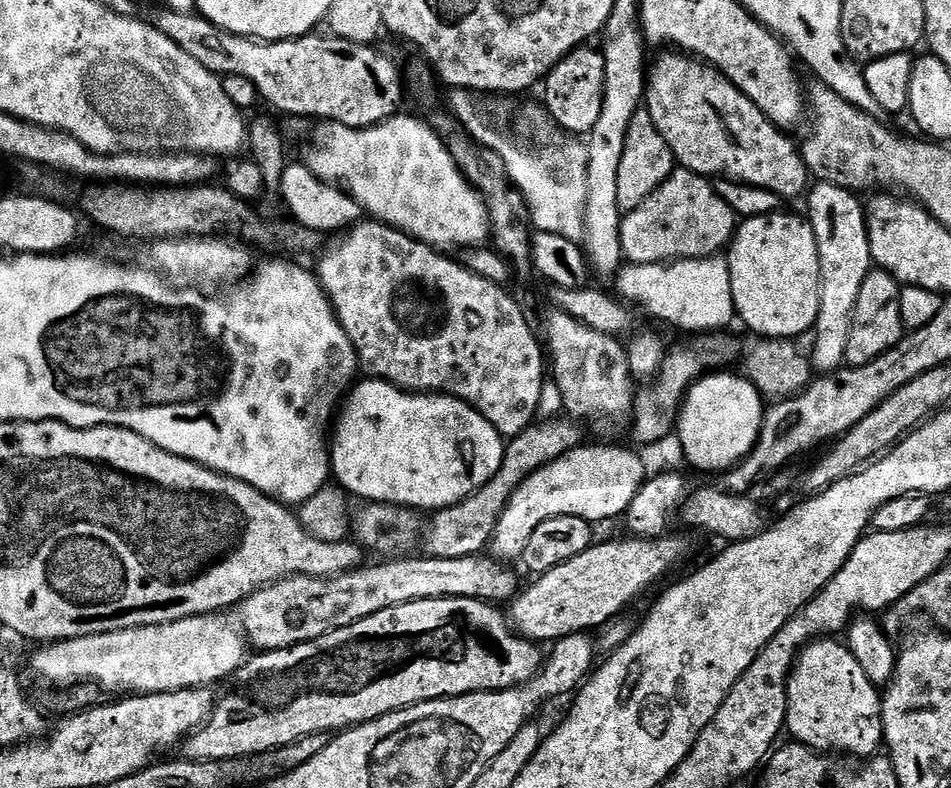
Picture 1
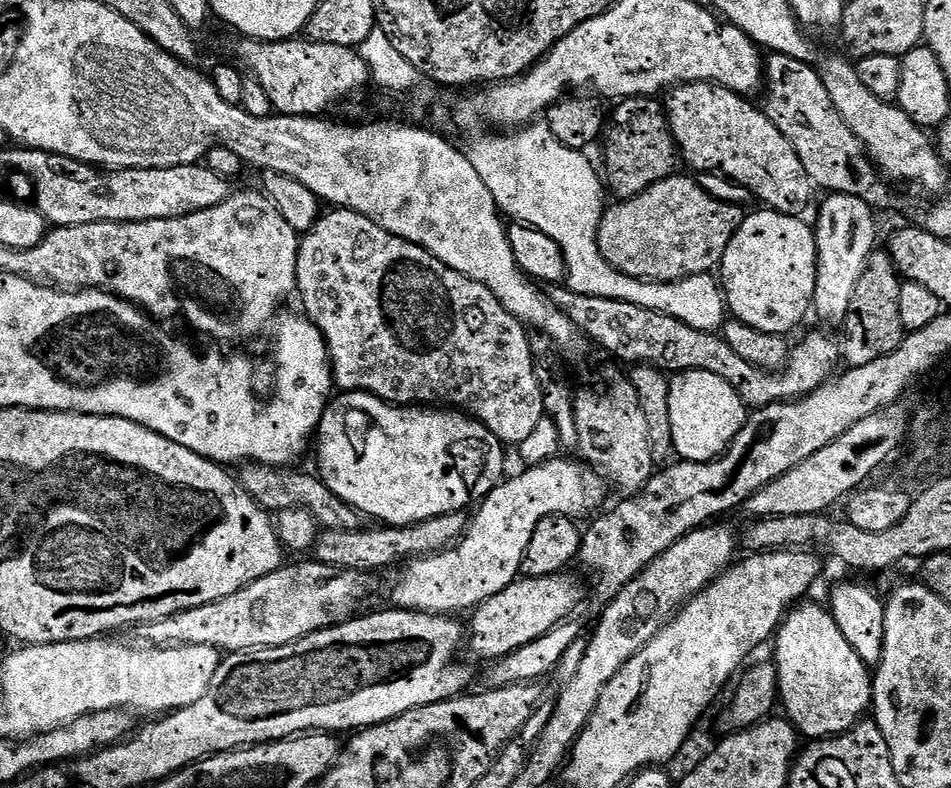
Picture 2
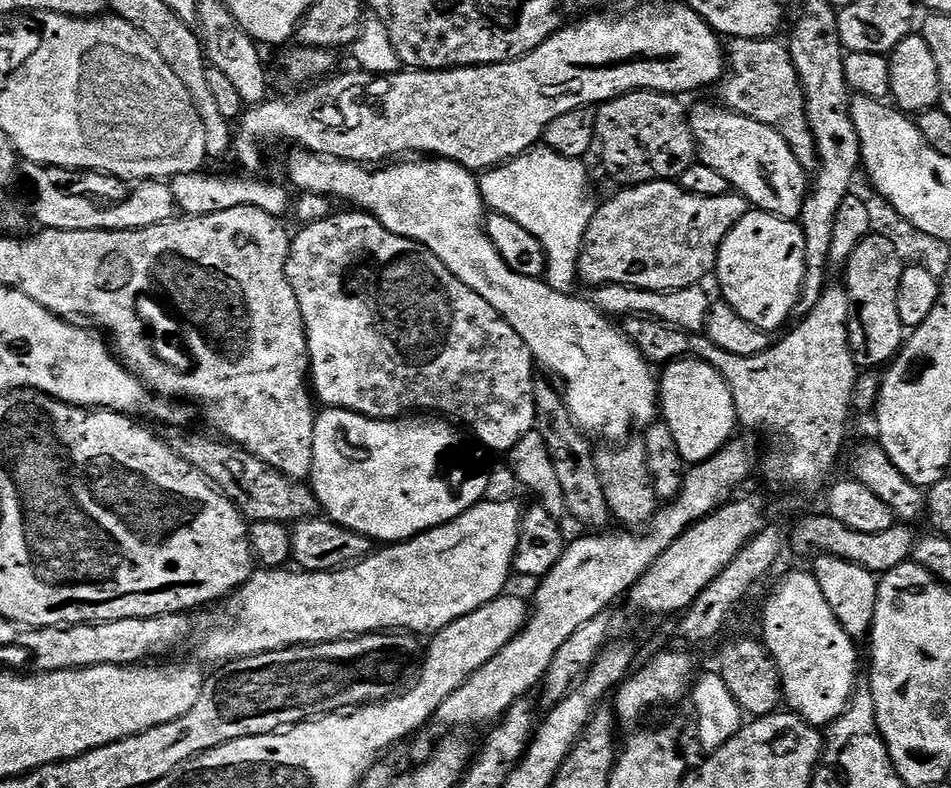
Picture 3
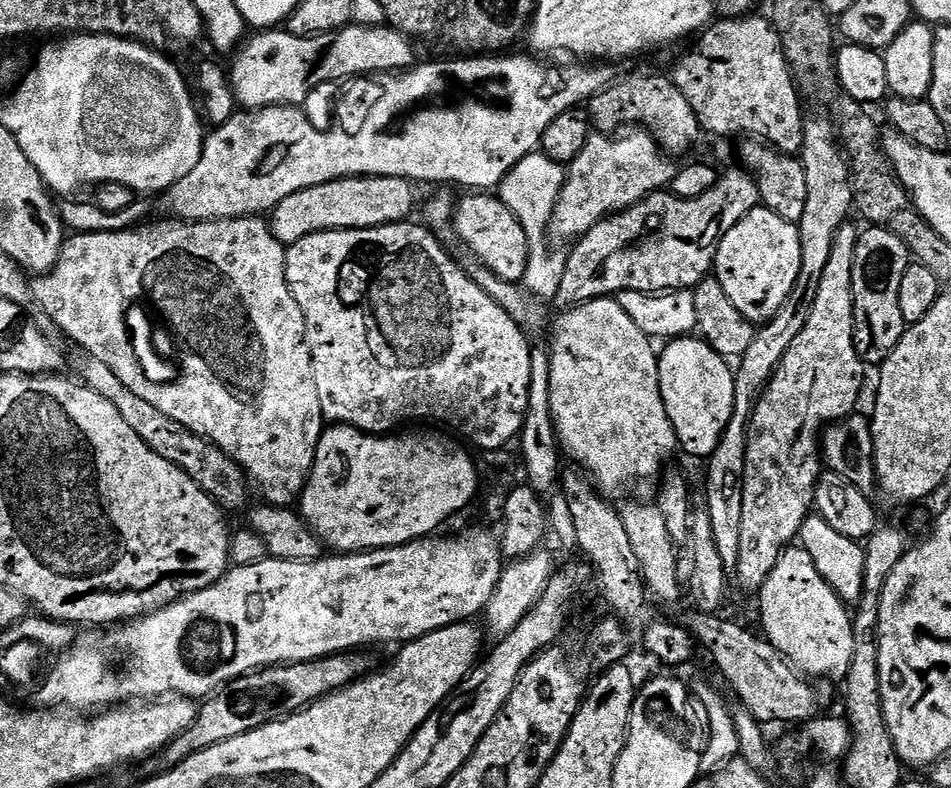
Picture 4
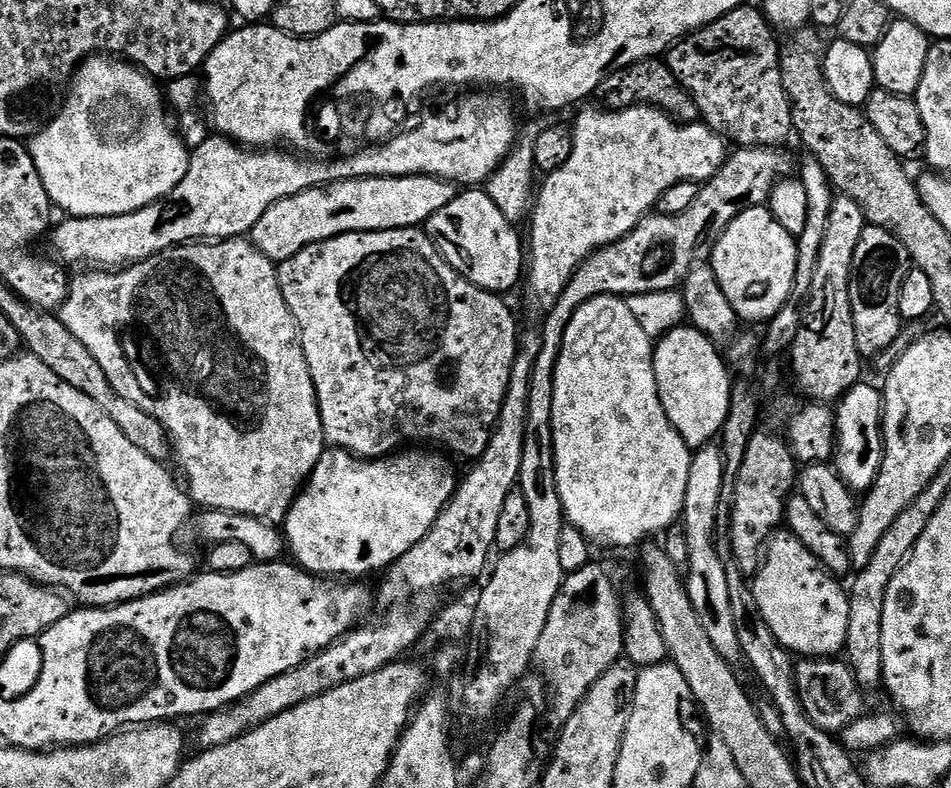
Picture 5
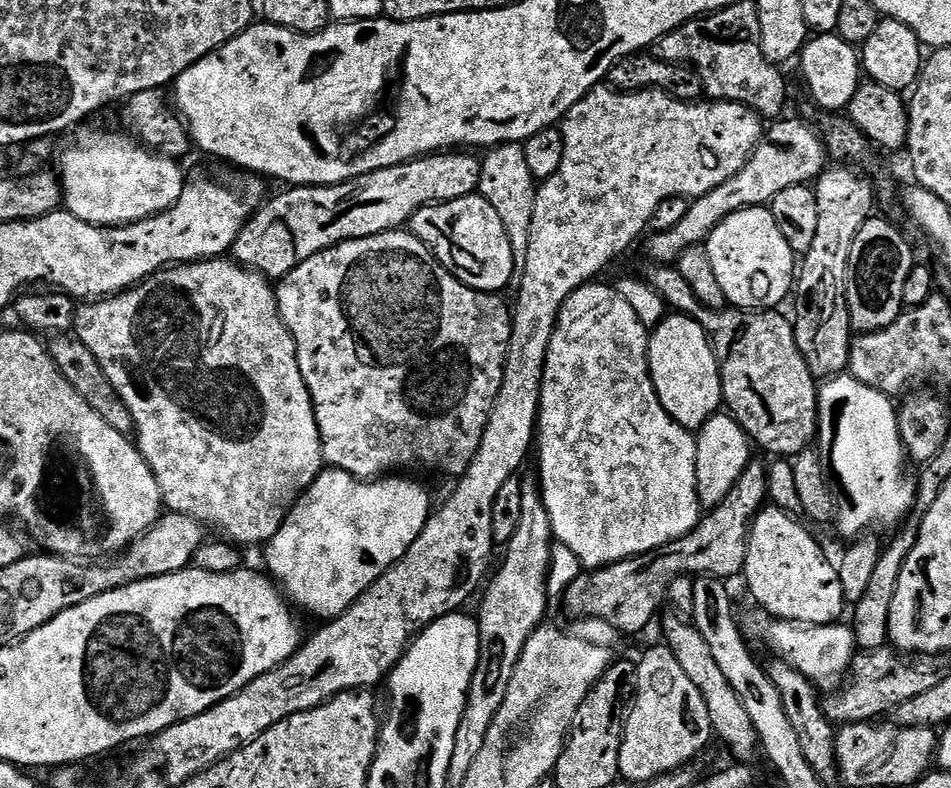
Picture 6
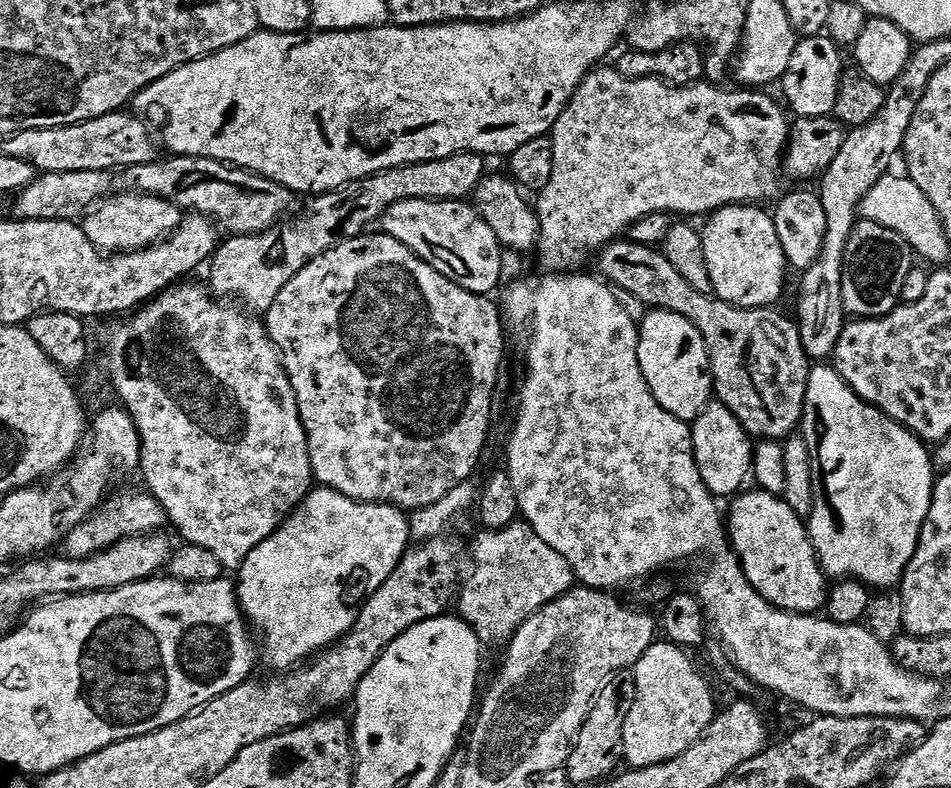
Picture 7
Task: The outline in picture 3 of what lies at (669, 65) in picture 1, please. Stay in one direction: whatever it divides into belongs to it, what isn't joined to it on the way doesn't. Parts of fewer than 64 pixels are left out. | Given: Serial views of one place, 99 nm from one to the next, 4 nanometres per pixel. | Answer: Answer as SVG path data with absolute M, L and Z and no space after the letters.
M700 104L690 112L699 163L718 170L718 174L722 174L722 178L726 178L739 195L748 199L753 209L781 216L783 220L799 221L804 200L810 191L810 176L809 173L808 176L804 173L805 165L794 154L786 138L782 138L778 130L762 122L754 122L754 118L746 118L742 114L731 112L729 108L713 104Z

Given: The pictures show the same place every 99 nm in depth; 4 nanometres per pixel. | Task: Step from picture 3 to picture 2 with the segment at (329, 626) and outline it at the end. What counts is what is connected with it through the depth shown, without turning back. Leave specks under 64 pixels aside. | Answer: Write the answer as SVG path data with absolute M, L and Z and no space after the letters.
M562 459L525 467L521 476L497 484L475 509L476 517L473 515L469 519L468 529L453 547L432 556L409 559L399 569L400 577L392 588L391 603L408 612L446 616L474 610L486 602L486 598L498 594L498 590L506 590L506 586L521 575L520 563L526 554L526 546L530 546L534 526L538 526L542 518L581 518L587 512L595 513L595 508L604 500L606 481L595 468L584 462L575 464L572 460Z

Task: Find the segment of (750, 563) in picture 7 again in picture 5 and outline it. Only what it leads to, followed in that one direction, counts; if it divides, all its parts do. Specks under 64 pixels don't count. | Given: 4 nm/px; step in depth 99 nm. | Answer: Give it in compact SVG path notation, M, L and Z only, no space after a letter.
M788 530L777 531L766 545L766 551L762 556L762 563L756 569L754 579L750 584L751 590L754 594L755 601L758 602L758 608L761 611L762 618L766 618L766 626L770 626L770 630L774 630L774 638L778 638L778 642L782 642L784 648L787 648L789 652L800 658L836 658L843 653L844 643L846 642L846 626L850 626L850 602L848 601L845 585L842 586L839 584L841 581L820 564L819 558L812 554L802 544L799 538L793 536Z

